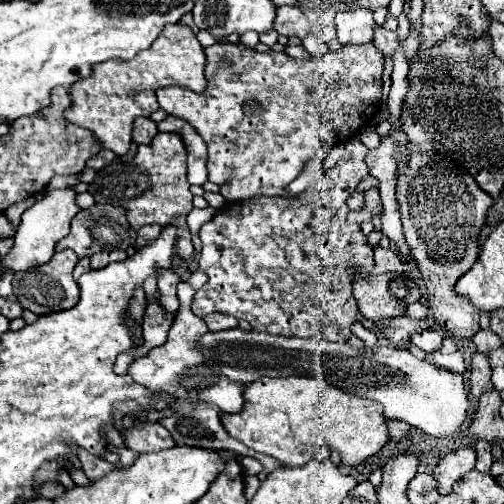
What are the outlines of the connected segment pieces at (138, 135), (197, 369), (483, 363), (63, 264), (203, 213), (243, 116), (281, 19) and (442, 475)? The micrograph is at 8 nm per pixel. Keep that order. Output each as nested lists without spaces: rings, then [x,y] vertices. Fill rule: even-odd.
[[[138,117],[134,121],[134,131],[132,131],[132,137],[138,145],[148,145],[152,143],[154,135],[158,133],[158,127],[156,123],[150,119],[150,117]]]
[[[188,283],[178,285],[180,309],[170,327],[168,341],[160,347],[154,347],[148,355],[134,359],[128,367],[128,375],[134,379],[134,383],[154,393],[168,393],[178,401],[188,401],[192,407],[214,405],[222,413],[236,413],[244,407],[244,387],[240,387],[240,383],[224,379],[224,375],[220,375],[220,369],[212,367],[212,363],[206,363],[204,357],[198,353],[198,343],[194,339],[200,339],[200,335],[204,335],[208,327],[200,317],[190,311],[194,293],[196,291]]]
[[[474,353],[472,365],[470,365],[470,393],[478,399],[486,391],[492,391],[488,355],[486,353]]]
[[[66,249],[66,251],[54,253],[50,263],[32,267],[28,271],[22,271],[20,275],[14,275],[12,287],[18,297],[18,303],[36,315],[48,315],[52,311],[64,311],[64,309],[74,307],[80,299],[78,283],[72,277],[72,269],[76,267],[76,263],[78,263],[78,257],[70,249]]]
[[[206,207],[206,209],[194,209],[190,215],[188,215],[188,227],[192,231],[192,235],[198,235],[202,223],[210,221],[218,211],[212,209],[212,207]]]
[[[214,43],[212,47],[204,49],[206,53],[206,79],[208,79],[208,87],[204,93],[194,93],[190,89],[184,87],[164,87],[158,89],[158,103],[160,107],[168,113],[174,115],[178,119],[188,121],[196,133],[204,139],[206,147],[208,147],[208,159],[206,159],[206,167],[208,167],[208,181],[216,183],[220,187],[220,195],[224,195],[224,199],[228,199],[230,203],[240,201],[240,199],[250,199],[250,197],[258,197],[258,195],[272,195],[272,197],[296,197],[286,193],[286,187],[300,175],[300,171],[296,171],[296,167],[306,167],[306,163],[310,163],[312,159],[316,159],[316,155],[320,155],[322,151],[326,153],[330,147],[338,145],[338,143],[346,143],[348,139],[356,137],[372,119],[376,105],[382,99],[382,71],[384,71],[384,59],[380,55],[380,51],[376,49],[374,43],[368,45],[356,45],[356,47],[342,47],[340,51],[328,51],[322,57],[312,57],[310,61],[306,59],[292,59],[286,53],[276,53],[276,51],[268,51],[268,53],[258,53],[256,49],[250,49],[242,43],[238,45],[228,45],[228,43]],[[228,59],[230,65],[224,65],[222,61]]]
[[[288,5],[278,7],[278,15],[276,15],[276,21],[274,21],[274,29],[280,35],[286,35],[286,37],[296,35],[300,39],[304,39],[306,35],[312,33],[306,15],[298,7],[288,7]]]
[[[462,445],[456,451],[450,451],[444,455],[436,469],[434,469],[434,479],[438,481],[438,493],[448,495],[452,493],[452,485],[462,479],[468,471],[472,471],[476,465],[476,453],[472,445]]]

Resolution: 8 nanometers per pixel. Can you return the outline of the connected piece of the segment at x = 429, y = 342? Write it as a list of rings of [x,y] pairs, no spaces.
[[[426,329],[426,331],[420,331],[420,333],[410,335],[410,341],[412,341],[416,347],[420,347],[422,351],[432,353],[432,351],[436,351],[436,349],[442,345],[442,333],[440,333],[440,331]]]

